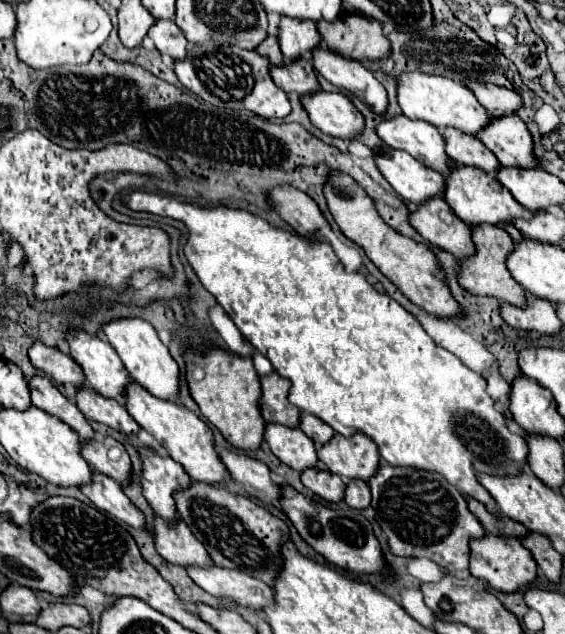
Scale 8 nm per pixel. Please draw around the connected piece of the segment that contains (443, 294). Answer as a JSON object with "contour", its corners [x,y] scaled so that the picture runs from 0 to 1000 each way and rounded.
{"contour":[[[595,271],[573,293],[573,306],[605,369],[641,388],[648,404],[715,461],[726,476],[765,498],[807,502],[807,492],[814,492],[814,486],[807,486],[807,473],[800,473],[800,461],[793,461],[793,448],[786,448],[786,438],[772,435],[772,429],[779,429],[779,416],[765,394],[758,394],[750,385],[736,385],[719,372],[708,372],[687,353],[680,353],[662,328],[662,319],[616,274]]]}

